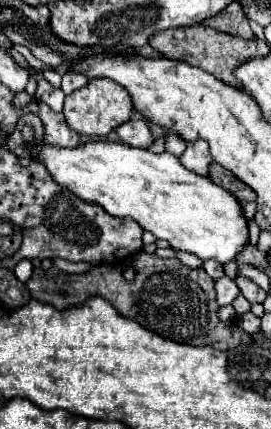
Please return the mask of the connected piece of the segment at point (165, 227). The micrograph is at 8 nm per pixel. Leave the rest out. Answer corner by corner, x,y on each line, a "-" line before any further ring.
24,125
22,139
24,145
32,149
32,159
42,163
58,185
66,187
86,203
98,203
100,207
104,207
106,213
114,217
134,219
144,231
150,231
158,239
166,239
174,251
188,251
198,255
202,261
216,259
224,265
226,261
232,261
234,255
248,243
248,221
238,199
226,189
212,183
210,177
196,175
182,167
178,157
174,157
172,153
152,153
150,149
138,149
112,141
88,141
66,149
34,141
32,125

